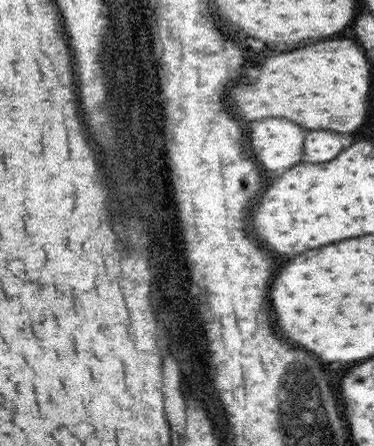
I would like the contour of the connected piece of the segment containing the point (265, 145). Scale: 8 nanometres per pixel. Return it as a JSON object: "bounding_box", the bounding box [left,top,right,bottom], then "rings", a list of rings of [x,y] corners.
{"bounding_box":[250,118,308,170],"rings":[[[264,118],[250,122],[250,130],[252,146],[268,170],[290,170],[304,161],[308,128],[300,126],[300,122],[290,122],[288,118]]]}

